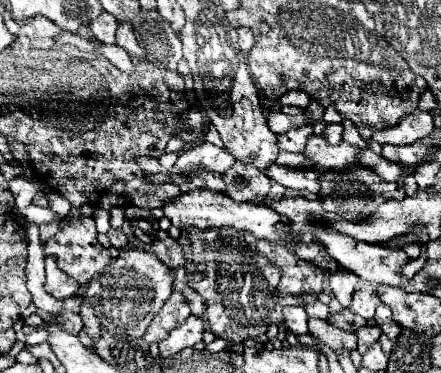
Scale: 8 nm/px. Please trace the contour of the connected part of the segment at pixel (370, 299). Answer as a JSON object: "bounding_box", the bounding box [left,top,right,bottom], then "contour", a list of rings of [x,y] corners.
{"bounding_box":[349,290,379,320],"contour":[[[357,290],[349,310],[355,314],[361,314],[365,320],[371,320],[375,314],[375,302],[379,304],[379,298],[375,300],[375,294],[369,294],[367,290]]]}

